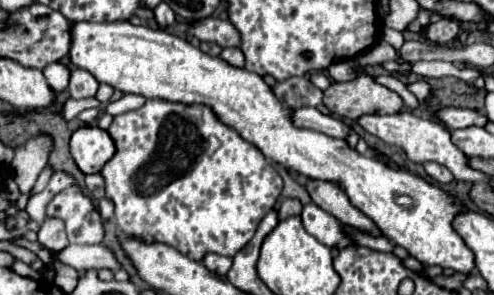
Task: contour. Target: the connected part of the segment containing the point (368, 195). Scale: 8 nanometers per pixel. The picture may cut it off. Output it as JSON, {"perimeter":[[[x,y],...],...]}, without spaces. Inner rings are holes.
{"perimeter":[[[129,20],[101,24],[71,22],[69,34],[71,62],[77,68],[91,72],[99,82],[145,98],[211,106],[223,124],[235,128],[247,142],[257,146],[265,158],[289,168],[301,178],[343,186],[351,204],[369,216],[383,236],[393,244],[403,246],[423,266],[451,268],[461,274],[475,272],[477,264],[473,252],[465,246],[465,240],[457,230],[453,230],[453,218],[465,210],[453,194],[407,168],[391,168],[369,152],[359,154],[347,140],[293,126],[293,108],[275,98],[273,88],[267,86],[259,74],[209,56],[173,32],[153,30],[143,24],[135,26]],[[395,194],[409,194],[415,200],[415,208],[399,208],[393,202]]]}

